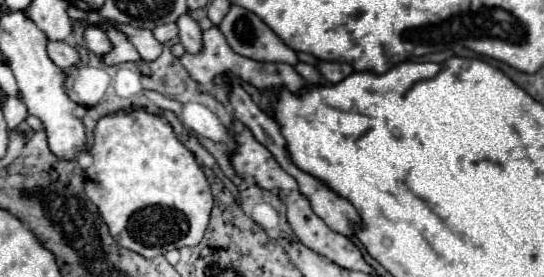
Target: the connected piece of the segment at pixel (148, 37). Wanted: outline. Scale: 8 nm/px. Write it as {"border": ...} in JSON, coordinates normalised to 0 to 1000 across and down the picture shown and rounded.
{"border":[[[210,83],[210,90],[232,119],[232,134],[239,141],[239,155],[250,170],[250,184],[265,220],[283,220],[294,206],[298,155],[279,126],[279,112],[268,112],[257,97],[224,97],[221,83]]]}

